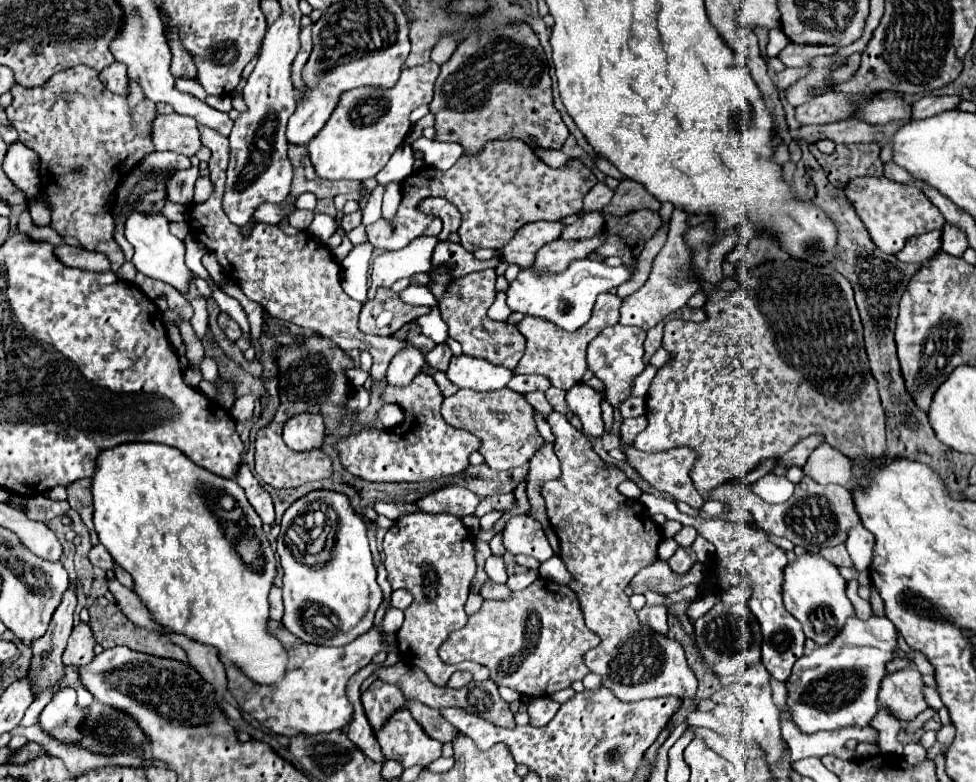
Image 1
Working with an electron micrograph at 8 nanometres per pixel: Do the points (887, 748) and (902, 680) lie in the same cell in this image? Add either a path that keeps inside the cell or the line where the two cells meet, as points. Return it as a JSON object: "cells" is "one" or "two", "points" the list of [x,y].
{"cells":"two","points":[[879,707],[888,707],[901,720],[901,723],[904,724]]}

